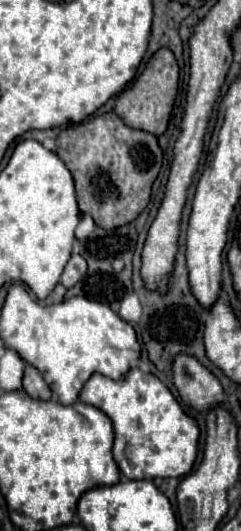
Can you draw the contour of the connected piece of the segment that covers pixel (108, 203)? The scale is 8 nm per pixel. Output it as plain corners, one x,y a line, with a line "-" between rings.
113,111
63,129
57,137
57,155
65,161
75,179
79,211
91,215
103,229
127,225
147,207
151,185
163,163
157,137
127,127

